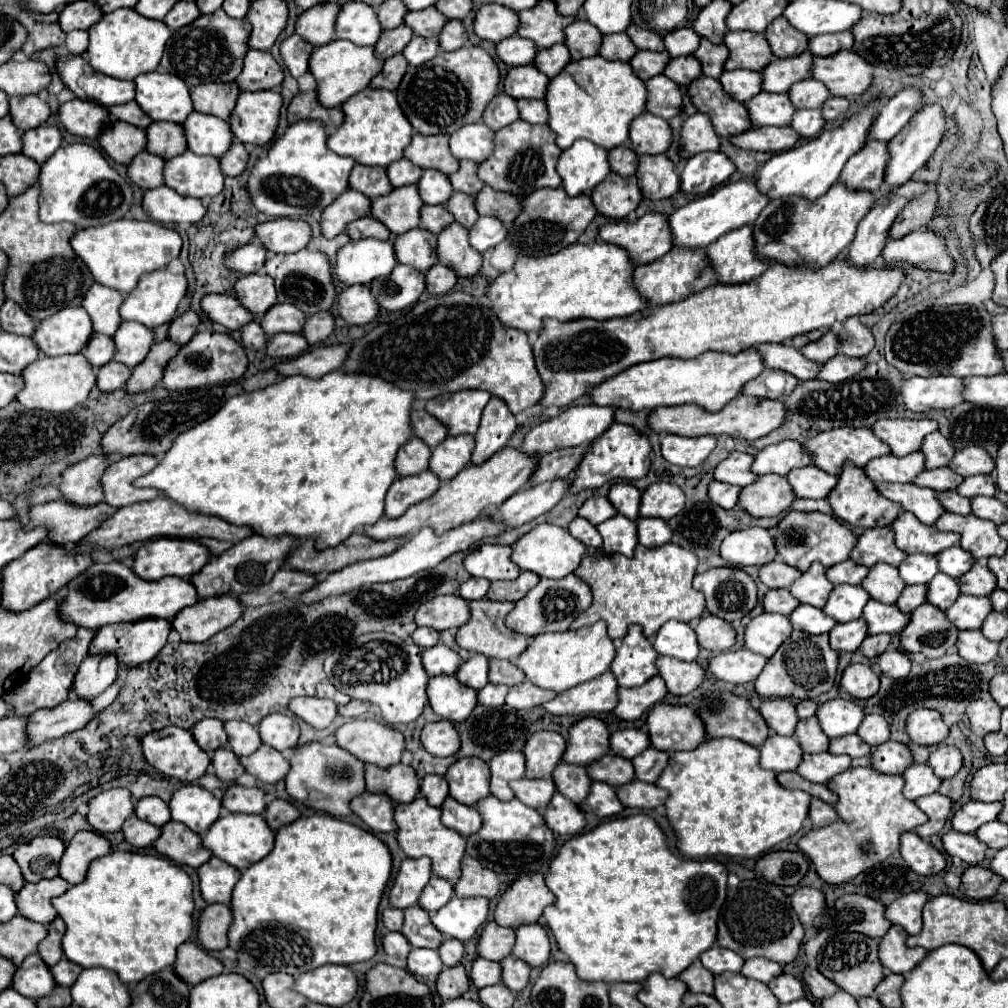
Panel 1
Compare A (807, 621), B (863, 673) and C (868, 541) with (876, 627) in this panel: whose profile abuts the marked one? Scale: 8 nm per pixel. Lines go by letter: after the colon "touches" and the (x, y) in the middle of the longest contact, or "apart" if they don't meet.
A: apart
B: apart
C: apart

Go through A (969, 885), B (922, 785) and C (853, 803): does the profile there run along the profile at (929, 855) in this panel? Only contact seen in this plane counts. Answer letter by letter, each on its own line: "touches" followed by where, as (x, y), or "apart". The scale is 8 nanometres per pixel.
A: apart
B: apart
C: touches (900, 837)

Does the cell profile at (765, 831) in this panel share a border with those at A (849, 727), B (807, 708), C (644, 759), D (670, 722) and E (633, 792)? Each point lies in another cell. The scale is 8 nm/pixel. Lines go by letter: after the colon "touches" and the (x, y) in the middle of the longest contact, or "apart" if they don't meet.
A: apart
B: apart
C: touches (664, 769)
D: touches (690, 749)
E: touches (665, 789)

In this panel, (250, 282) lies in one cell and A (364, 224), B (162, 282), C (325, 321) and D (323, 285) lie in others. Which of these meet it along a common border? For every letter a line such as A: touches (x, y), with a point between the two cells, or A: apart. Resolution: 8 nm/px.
A: apart
B: apart
C: apart
D: touches (274, 284)

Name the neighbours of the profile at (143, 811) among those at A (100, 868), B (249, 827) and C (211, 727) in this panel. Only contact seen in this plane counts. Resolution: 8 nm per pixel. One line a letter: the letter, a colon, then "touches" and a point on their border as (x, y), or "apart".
A: apart
B: apart
C: apart

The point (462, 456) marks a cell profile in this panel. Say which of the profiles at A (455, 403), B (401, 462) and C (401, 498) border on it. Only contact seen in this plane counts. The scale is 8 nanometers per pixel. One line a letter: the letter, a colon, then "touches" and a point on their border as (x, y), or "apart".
A: touches (460, 435)
B: touches (429, 458)
C: touches (434, 474)

